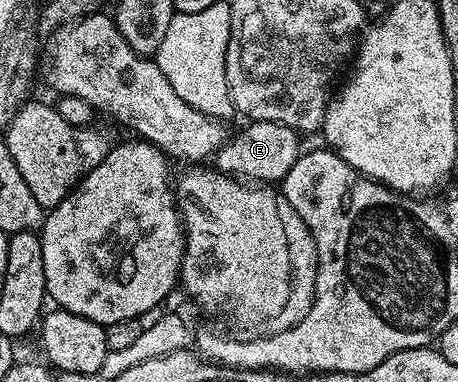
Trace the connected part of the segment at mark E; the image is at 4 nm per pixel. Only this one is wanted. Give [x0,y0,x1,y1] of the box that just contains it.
[215,122,303,184]

